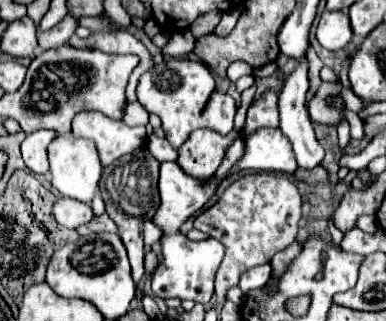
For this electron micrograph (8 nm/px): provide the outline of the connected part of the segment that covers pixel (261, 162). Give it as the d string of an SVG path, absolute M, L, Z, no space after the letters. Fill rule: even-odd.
M260 128L248 138L244 138L244 154L226 176L232 176L242 170L294 174L296 168L298 166L292 154L292 146L284 138L280 128Z

